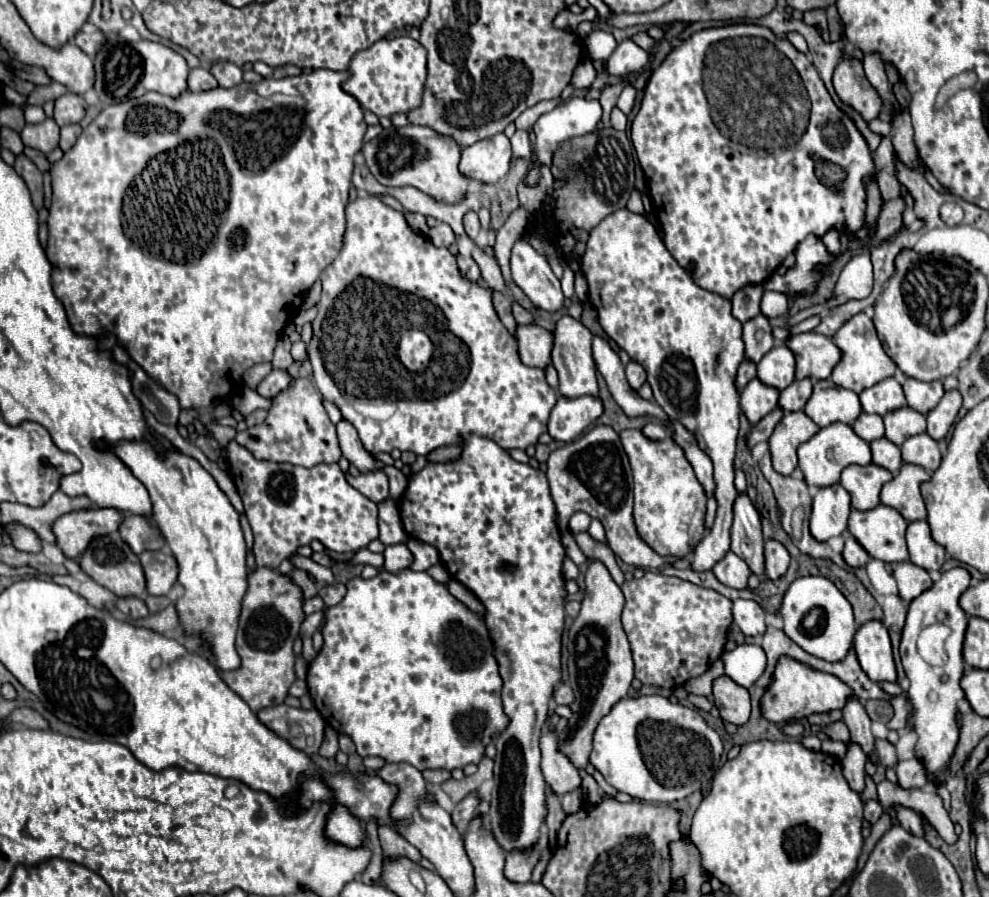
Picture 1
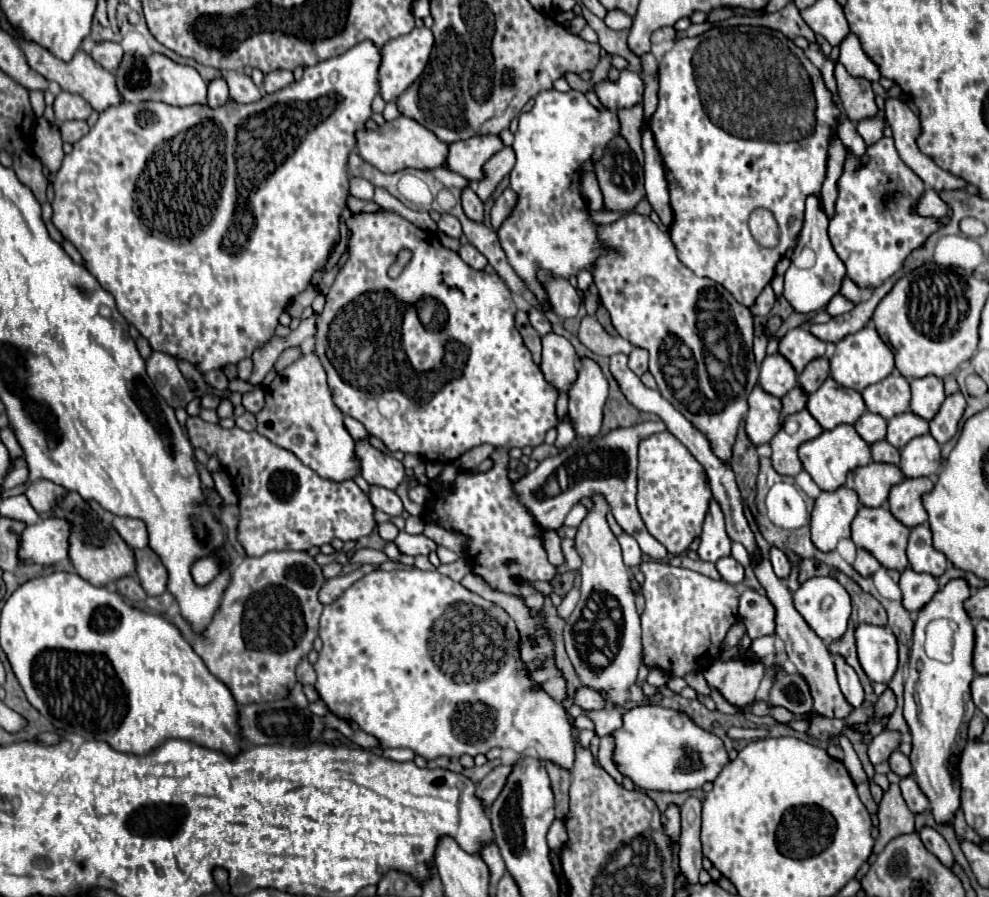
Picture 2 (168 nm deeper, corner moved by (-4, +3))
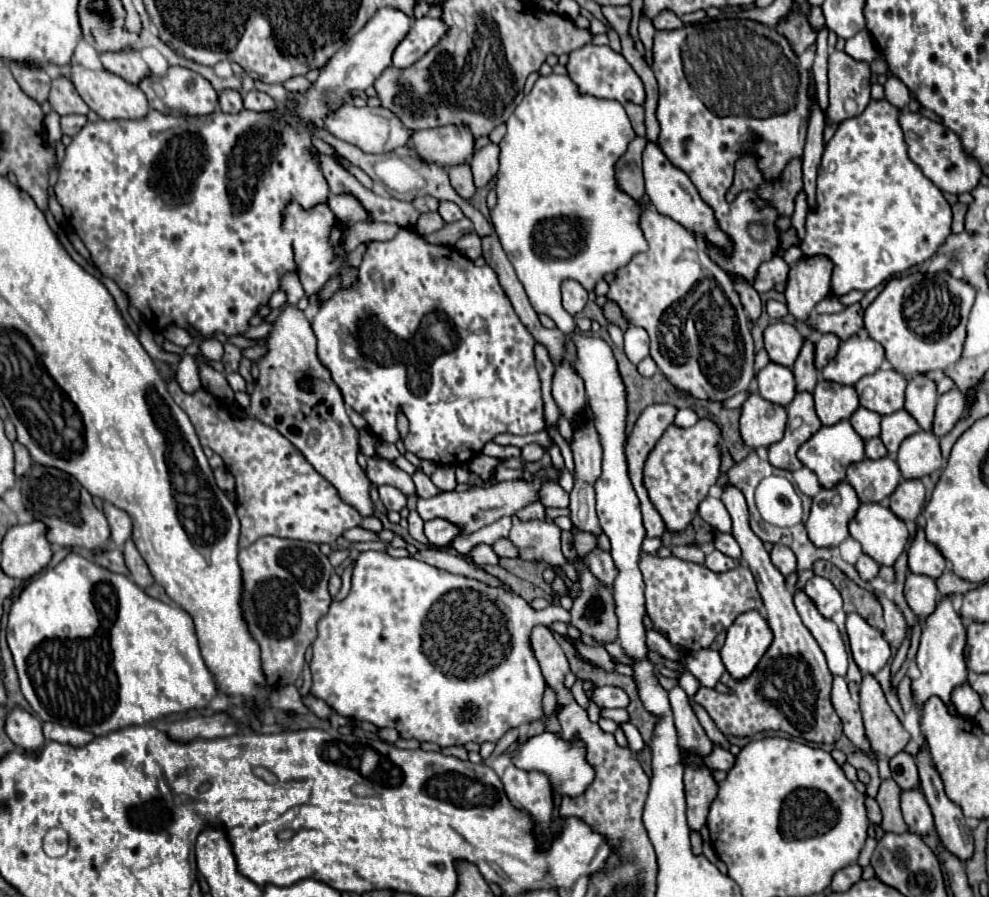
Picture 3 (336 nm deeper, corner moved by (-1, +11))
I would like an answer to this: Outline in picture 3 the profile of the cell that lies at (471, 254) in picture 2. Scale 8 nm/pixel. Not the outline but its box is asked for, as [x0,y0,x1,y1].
[455,232,483,260]

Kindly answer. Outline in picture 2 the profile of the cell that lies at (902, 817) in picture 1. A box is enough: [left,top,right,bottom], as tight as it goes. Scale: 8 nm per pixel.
[920,828,954,868]

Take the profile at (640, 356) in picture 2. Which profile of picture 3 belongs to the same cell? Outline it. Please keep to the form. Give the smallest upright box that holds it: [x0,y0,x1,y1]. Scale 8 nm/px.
[625,326,649,364]

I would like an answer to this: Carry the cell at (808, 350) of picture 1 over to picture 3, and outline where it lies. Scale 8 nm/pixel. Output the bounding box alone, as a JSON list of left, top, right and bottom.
[763,322,805,368]

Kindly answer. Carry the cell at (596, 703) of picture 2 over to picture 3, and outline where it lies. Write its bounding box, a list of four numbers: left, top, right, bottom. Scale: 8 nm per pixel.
[589,686,629,708]

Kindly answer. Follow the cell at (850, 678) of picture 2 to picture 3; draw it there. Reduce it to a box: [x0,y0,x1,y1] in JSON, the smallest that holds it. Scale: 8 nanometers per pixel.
[793,590,847,676]

